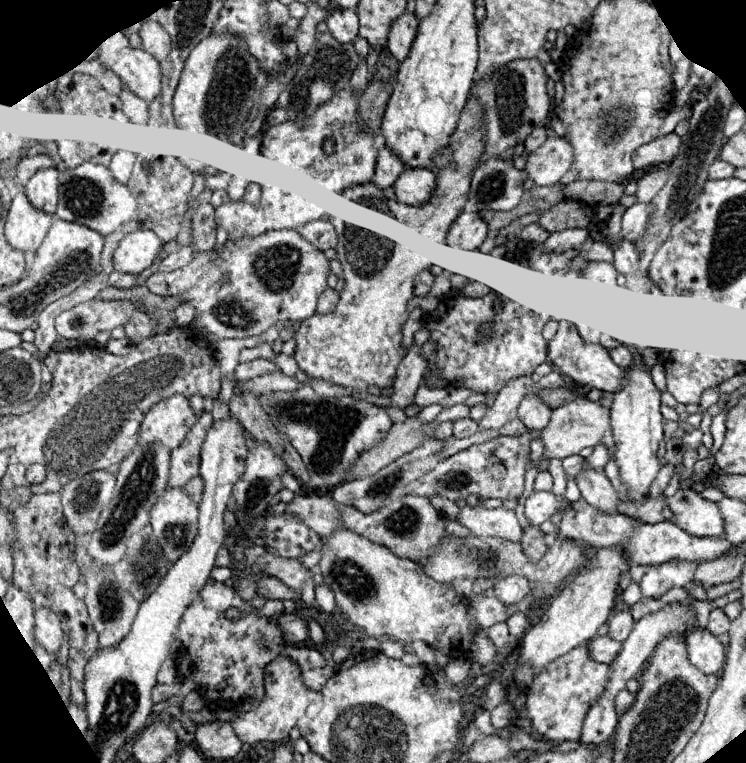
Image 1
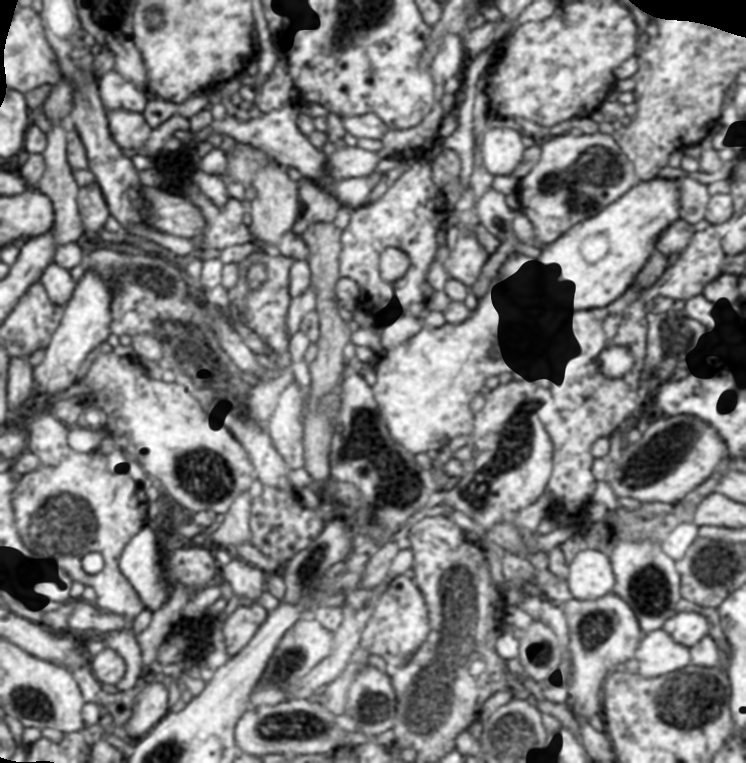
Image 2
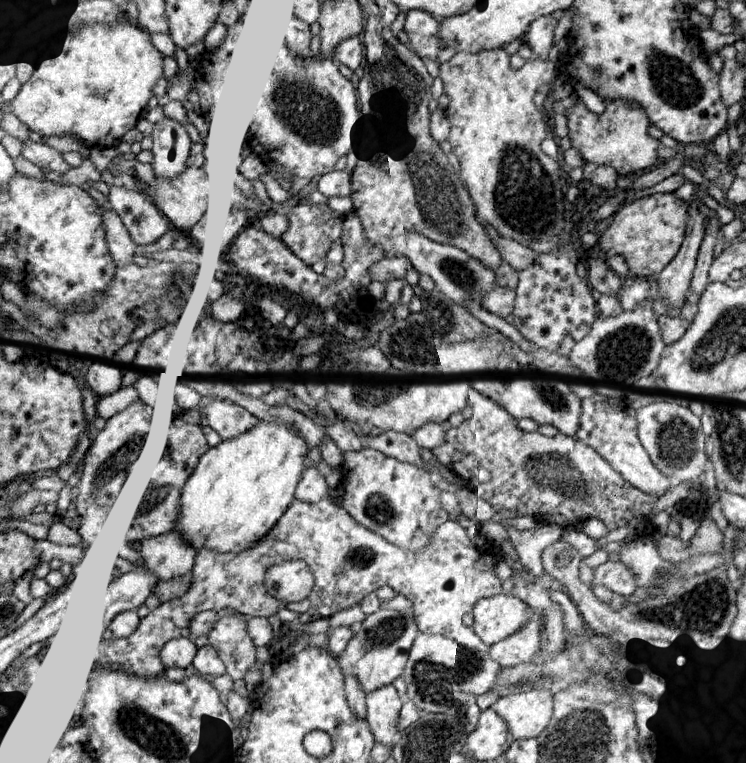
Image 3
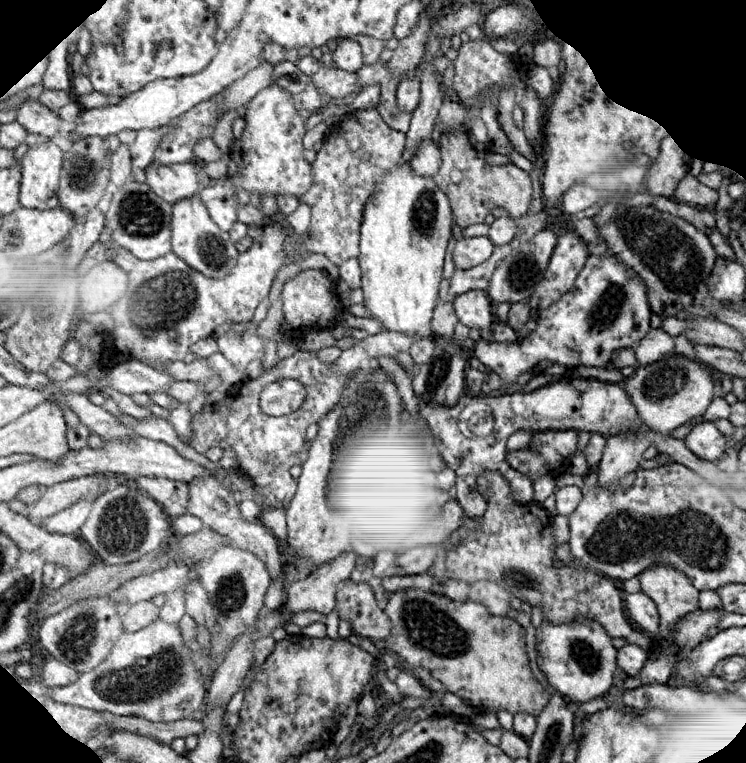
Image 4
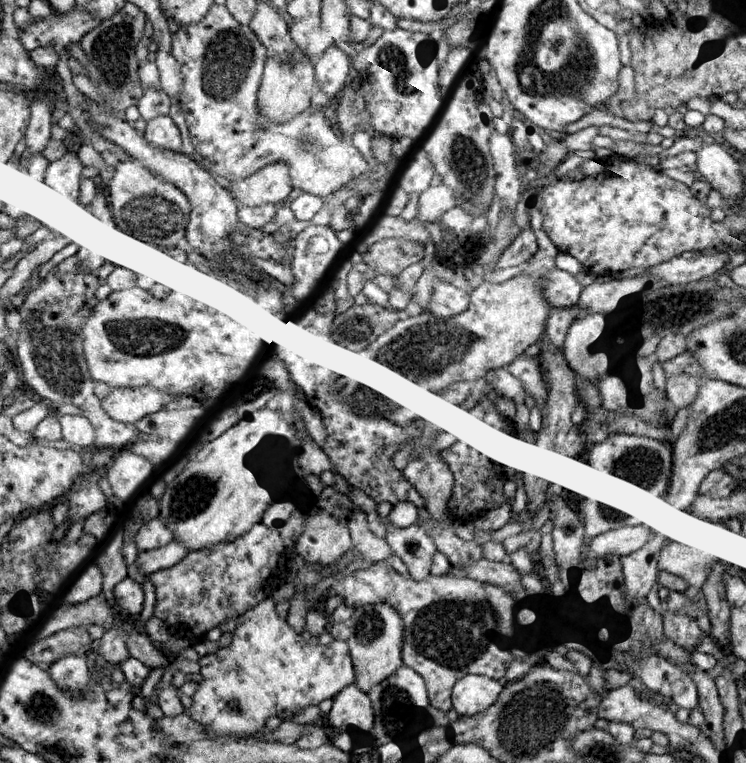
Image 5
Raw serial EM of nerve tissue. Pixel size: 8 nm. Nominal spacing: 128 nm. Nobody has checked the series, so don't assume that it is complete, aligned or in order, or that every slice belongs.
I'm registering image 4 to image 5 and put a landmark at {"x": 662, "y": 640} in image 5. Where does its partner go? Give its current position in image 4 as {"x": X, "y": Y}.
{"x": 1, "y": 441}

